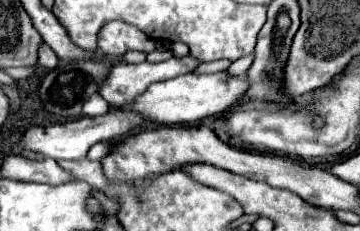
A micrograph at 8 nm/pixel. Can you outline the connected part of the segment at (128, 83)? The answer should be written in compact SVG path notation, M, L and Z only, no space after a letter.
M171 57L163 63L137 63L129 65L125 61L109 67L109 79L101 83L99 95L113 107L129 105L137 95L141 95L151 83L173 79L177 75L191 73L199 63L193 57Z

